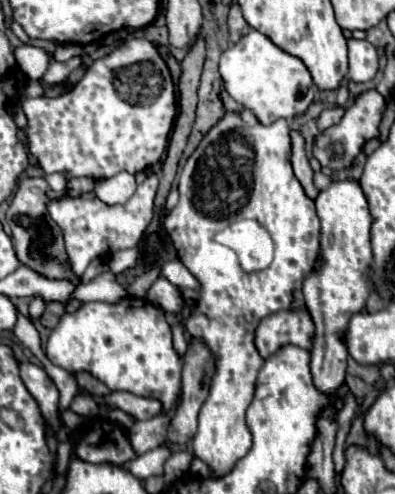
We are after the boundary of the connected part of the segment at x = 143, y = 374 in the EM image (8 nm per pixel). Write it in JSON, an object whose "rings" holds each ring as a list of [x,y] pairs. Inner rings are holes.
{"rings":[[[124,297],[118,303],[90,302],[84,303],[78,311],[66,313],[60,317],[58,325],[52,329],[48,343],[46,343],[46,357],[70,371],[86,371],[106,383],[112,391],[130,391],[140,397],[152,397],[162,401],[164,411],[180,397],[180,371],[182,371],[182,357],[172,349],[172,331],[164,319],[164,311],[156,305],[148,303],[146,299]]]}

